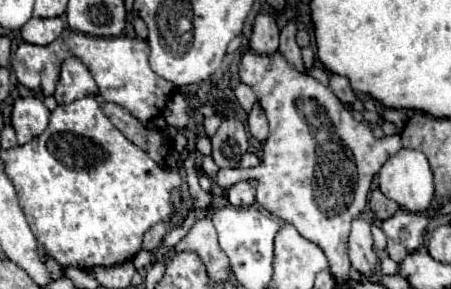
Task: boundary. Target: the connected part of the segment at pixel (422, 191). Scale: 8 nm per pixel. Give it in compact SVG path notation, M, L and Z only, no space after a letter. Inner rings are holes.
M401 148L397 154L393 154L379 170L379 190L387 198L395 200L407 212L421 214L429 210L435 198L435 184L433 184L433 172L425 154L419 150L407 150L407 148Z

